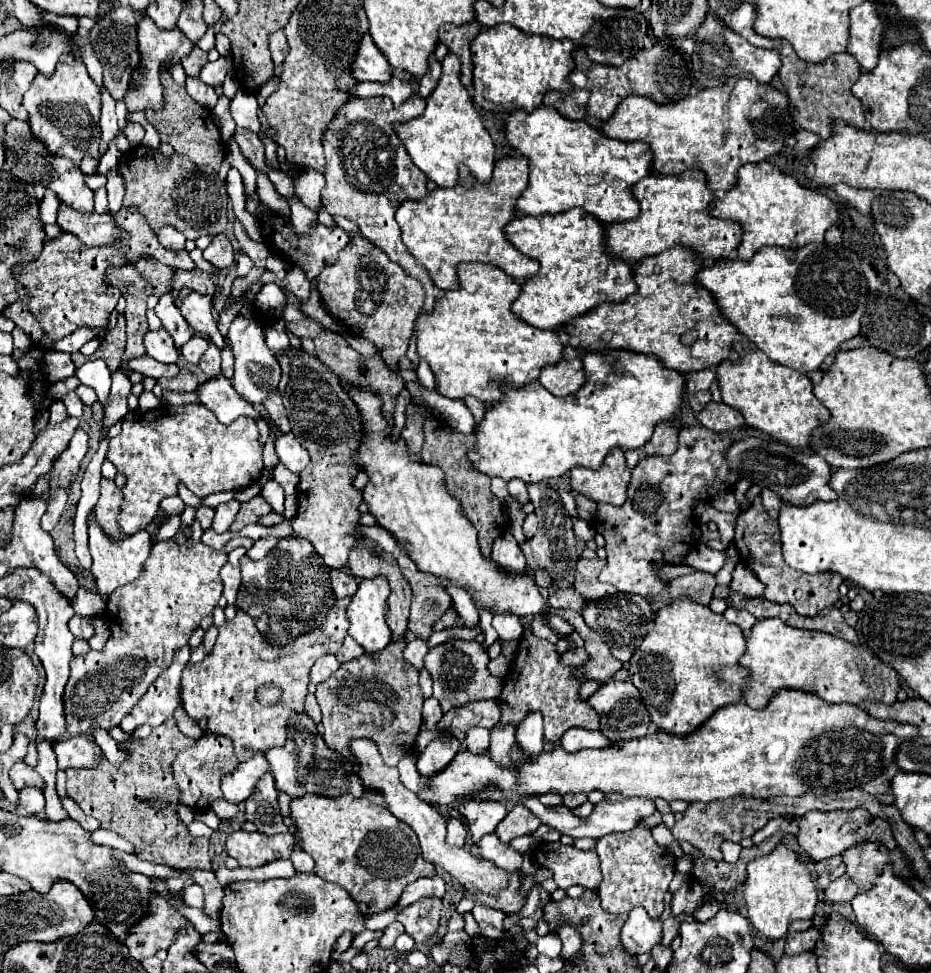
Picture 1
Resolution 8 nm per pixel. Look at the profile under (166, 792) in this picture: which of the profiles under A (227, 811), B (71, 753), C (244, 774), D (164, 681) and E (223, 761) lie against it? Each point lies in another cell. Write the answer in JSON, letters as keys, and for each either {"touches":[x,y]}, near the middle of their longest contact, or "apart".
{"A":"apart","B":{"touches":[84,767]},"C":"apart","D":{"touches":[163,721]},"E":{"touches":[171,769]}}

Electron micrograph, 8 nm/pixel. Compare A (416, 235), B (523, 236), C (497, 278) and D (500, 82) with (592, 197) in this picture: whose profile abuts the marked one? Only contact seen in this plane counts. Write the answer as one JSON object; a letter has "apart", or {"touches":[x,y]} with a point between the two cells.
{"A":{"touches":[526,184]},"B":{"touches":[565,211]},"C":"apart","D":{"touches":[524,110]}}

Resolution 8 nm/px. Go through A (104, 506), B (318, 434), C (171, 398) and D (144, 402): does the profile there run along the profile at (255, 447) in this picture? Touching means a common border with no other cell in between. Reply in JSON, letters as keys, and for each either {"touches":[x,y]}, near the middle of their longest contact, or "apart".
{"A":{"touches":[118,514]},"B":"apart","C":{"touches":[179,405]},"D":{"touches":[149,409]}}

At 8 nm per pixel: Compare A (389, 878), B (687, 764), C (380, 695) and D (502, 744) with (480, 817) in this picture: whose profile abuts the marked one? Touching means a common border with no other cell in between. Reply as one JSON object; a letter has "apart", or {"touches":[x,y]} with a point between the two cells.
{"A":"apart","B":{"touches":[485,800]},"C":"apart","D":"apart"}

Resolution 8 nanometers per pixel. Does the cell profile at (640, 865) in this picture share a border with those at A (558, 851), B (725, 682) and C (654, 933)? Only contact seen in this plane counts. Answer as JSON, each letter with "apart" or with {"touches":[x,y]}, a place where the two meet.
{"A":{"touches":[599,866]},"B":"apart","C":{"touches":[645,910]}}

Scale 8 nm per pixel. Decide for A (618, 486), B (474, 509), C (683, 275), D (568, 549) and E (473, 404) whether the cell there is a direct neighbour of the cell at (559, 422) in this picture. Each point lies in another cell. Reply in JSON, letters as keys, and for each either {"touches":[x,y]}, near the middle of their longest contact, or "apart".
{"A":{"touches":[599,465]},"B":{"touches":[471,463]},"C":{"touches":[638,353]},"D":{"touches":[537,483]},"E":{"touches":[482,417]}}

